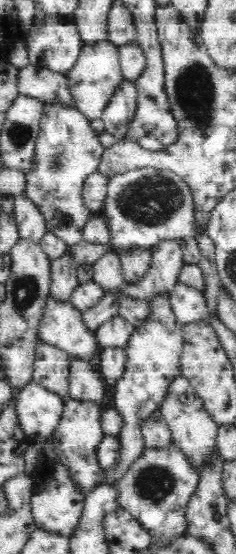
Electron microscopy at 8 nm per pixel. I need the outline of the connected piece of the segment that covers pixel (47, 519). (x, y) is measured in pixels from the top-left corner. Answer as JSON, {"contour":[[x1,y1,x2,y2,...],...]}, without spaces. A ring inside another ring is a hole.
{"contour":[[50,439,44,442,34,442,34,445,41,445,37,448,39,460,35,471,32,473,34,478,34,490,32,490,31,511,37,528,62,534,70,538,76,530,83,508,85,496,82,489,72,481,72,475,68,468,64,467,60,461,56,460,58,450,56,444]]}

